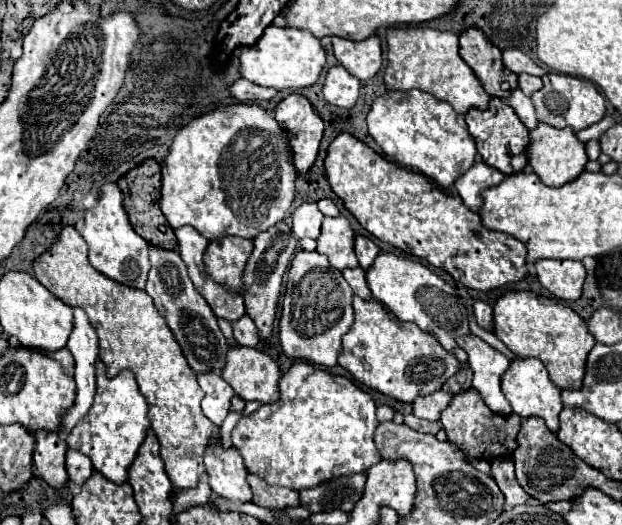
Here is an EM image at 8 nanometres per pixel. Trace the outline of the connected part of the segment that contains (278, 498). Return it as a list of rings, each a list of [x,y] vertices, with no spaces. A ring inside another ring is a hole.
[[[248,475],[248,483],[252,487],[252,501],[266,509],[284,509],[284,507],[296,507],[298,505],[298,493],[292,489],[282,487],[270,487],[260,477]]]

